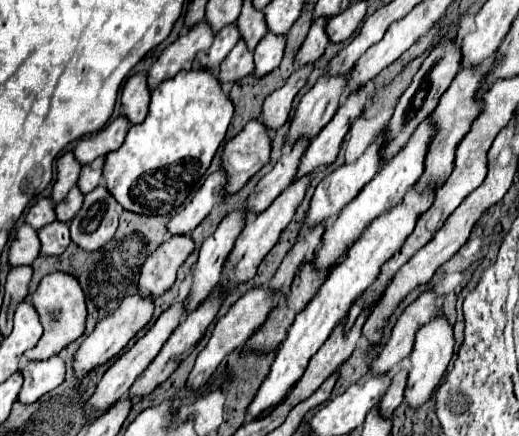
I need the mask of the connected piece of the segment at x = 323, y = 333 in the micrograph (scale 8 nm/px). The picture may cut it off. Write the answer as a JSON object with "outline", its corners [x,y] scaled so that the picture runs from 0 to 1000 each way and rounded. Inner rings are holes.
{"outline":[[[790,431],[778,450],[778,463],[771,463],[763,477],[755,477],[751,486],[728,495],[705,528],[701,537],[690,546],[690,555],[671,573],[671,592],[651,606],[632,638],[624,642],[624,651],[617,656],[613,674],[597,688],[597,702],[590,702],[590,711],[582,711],[582,720],[574,720],[574,729],[566,734],[566,748],[559,748],[551,780],[539,789],[528,830],[520,839],[516,862],[509,867],[505,885],[497,890],[486,927],[478,931],[474,950],[482,963],[497,959],[513,936],[532,931],[543,922],[543,913],[551,908],[551,899],[578,872],[578,862],[586,858],[597,821],[617,803],[617,794],[636,775],[636,766],[644,761],[644,752],[651,743],[663,739],[678,693],[705,665],[713,661],[728,628],[732,615],[759,587],[759,578],[771,573],[775,555],[782,550],[782,541],[790,537],[790,528],[798,528],[798,509],[805,505],[805,491],[813,491],[809,482],[821,482],[821,472],[829,472],[829,445],[825,440],[802,440],[798,431]],[[778,482],[786,482],[786,495],[771,495],[782,491]],[[794,491],[802,491],[802,500],[794,505]]]}

